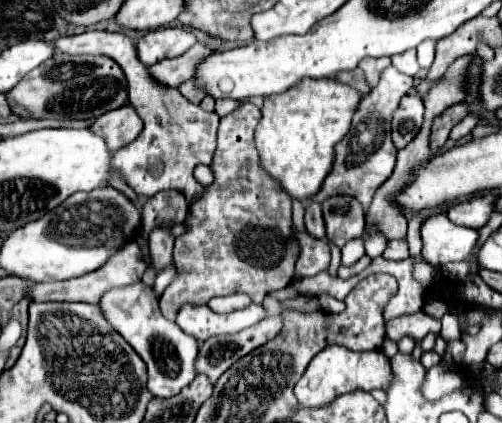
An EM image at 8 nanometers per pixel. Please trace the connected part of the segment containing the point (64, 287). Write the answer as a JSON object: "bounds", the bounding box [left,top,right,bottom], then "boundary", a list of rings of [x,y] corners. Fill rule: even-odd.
{"bounds":[26,242,146,304],"boundary":[[[128,242],[106,266],[100,266],[94,270],[94,274],[84,274],[82,278],[70,278],[66,282],[46,282],[46,284],[30,284],[30,290],[26,290],[26,300],[38,300],[38,302],[90,302],[96,304],[104,292],[118,286],[134,284],[142,278],[146,270],[146,262],[138,256],[138,244]]]}

